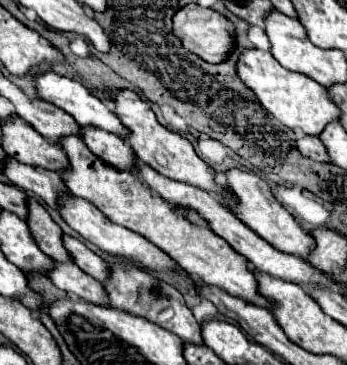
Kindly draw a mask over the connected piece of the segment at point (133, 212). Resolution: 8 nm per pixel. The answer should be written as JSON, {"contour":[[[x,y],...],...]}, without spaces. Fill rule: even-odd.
{"contour":[[[63,138],[61,146],[65,148],[71,162],[71,170],[61,174],[71,194],[95,204],[111,222],[143,234],[155,246],[167,250],[167,254],[171,254],[171,258],[175,258],[175,262],[179,262],[183,270],[195,274],[201,282],[217,286],[245,302],[253,302],[255,306],[271,310],[273,304],[263,294],[259,294],[259,282],[249,268],[249,260],[235,252],[227,240],[219,238],[211,230],[199,230],[197,226],[191,226],[181,214],[175,214],[161,196],[153,194],[151,188],[143,186],[143,182],[133,174],[107,166],[107,162],[95,156],[81,138]]]}

